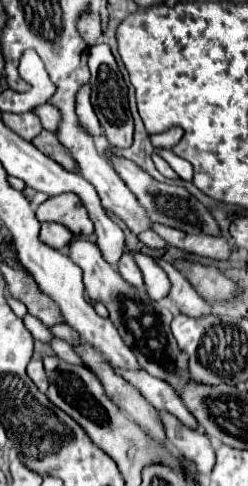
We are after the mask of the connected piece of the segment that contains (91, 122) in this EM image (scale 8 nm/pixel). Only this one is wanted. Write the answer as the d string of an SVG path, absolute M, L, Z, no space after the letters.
M84 84L78 94L76 94L76 118L78 118L78 124L92 136L92 138L98 138L102 134L102 128L98 124L98 118L92 110L92 104L90 104L90 86Z

